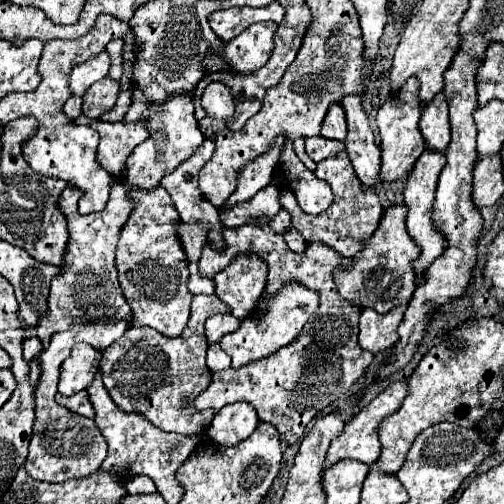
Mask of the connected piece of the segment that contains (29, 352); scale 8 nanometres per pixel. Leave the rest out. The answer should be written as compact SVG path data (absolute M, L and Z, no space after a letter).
M37 337L25 339L25 343L23 343L23 357L25 357L25 361L31 361L41 351L43 351L43 345L41 345L41 341Z

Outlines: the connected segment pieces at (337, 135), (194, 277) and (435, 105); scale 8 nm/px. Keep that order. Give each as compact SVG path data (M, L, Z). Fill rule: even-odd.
M333 105L333 109L329 109L329 113L325 115L325 121L321 127L321 137L345 141L347 121L345 121L345 111L341 109L341 105Z
M189 265L189 273L191 273L191 277L189 277L189 291L191 291L193 295L197 295L197 293L213 295L213 293L215 293L213 281L207 279L207 277L201 277L197 265Z
M439 93L421 113L419 131L425 139L427 149L431 151L445 151L451 139L449 131L449 117L447 117L447 103L445 95Z

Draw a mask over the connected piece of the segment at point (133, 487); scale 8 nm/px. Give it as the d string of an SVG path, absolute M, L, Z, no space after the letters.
M141 475L133 477L125 487L127 487L127 493L153 493L153 491L157 491L155 483L149 477L141 477Z

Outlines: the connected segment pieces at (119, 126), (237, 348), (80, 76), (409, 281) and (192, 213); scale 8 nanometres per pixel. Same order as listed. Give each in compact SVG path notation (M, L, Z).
M85 115L77 117L75 123L89 125L101 137L97 147L97 161L111 173L111 175L125 175L127 171L127 157L131 151L149 137L147 121L139 119L135 123L105 123L99 119L89 119Z
M297 281L285 283L275 295L261 299L257 303L257 317L247 317L235 333L225 335L221 339L221 347L231 357L233 367L241 367L249 361L267 357L273 351L289 345L301 333L303 325L317 311L317 307L319 307L319 293L317 291L311 291L309 287L305 287Z
M99 53L91 59L87 59L81 65L75 65L75 69L69 75L69 89L73 95L83 95L95 81L101 81L109 71L109 55Z
M393 205L383 211L383 217L375 229L375 233L363 241L363 249L353 257L351 267L339 265L333 271L333 281L343 299L357 307L371 307L377 313L387 313L395 305L407 305L415 291L415 273L411 269L411 261L417 259L417 245L407 235L405 229L407 209L405 205Z
M205 137L203 143L201 143L201 147L199 147L189 159L185 159L173 173L167 173L167 175L161 179L161 185L169 191L171 201L173 201L173 205L175 205L175 209L179 211L181 221L209 221L209 225L211 225L209 241L213 241L213 247L223 247L223 237L221 237L223 225L221 225L221 221L219 221L219 211L217 211L209 201L205 201L203 193L201 193L199 187L197 187L197 173L199 173L201 165L213 155L213 151L215 151L215 141L213 141L213 137Z

